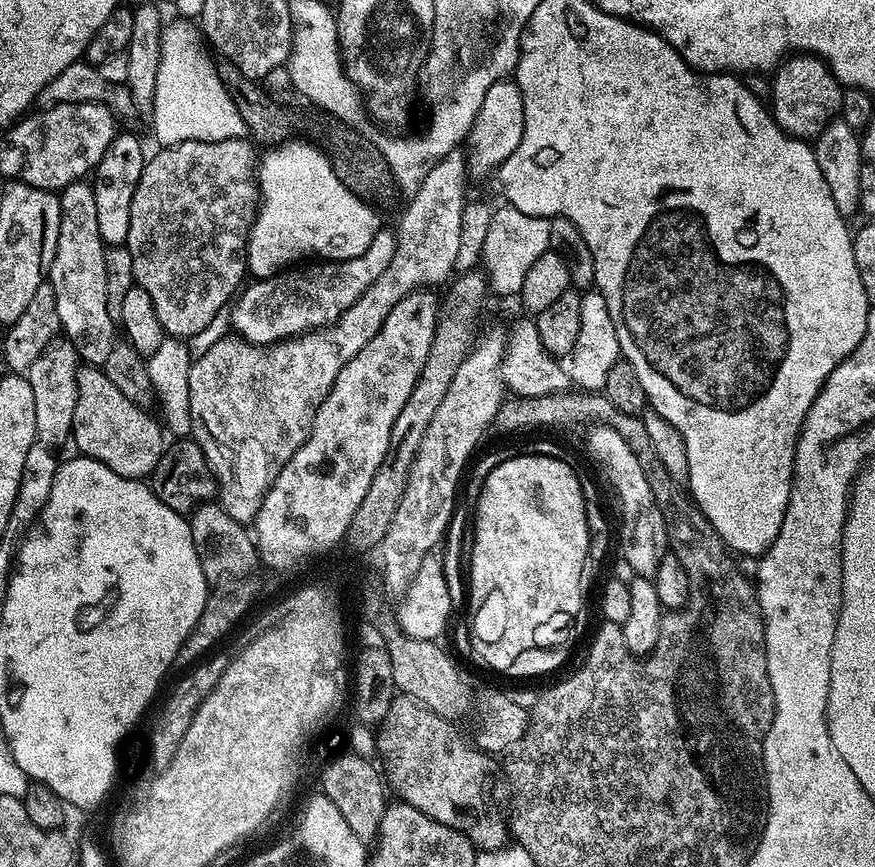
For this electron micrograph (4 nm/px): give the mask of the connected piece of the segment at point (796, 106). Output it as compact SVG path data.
M796 54L785 59L775 69L770 83L772 117L776 120L776 125L789 136L805 142L811 141L819 137L820 132L841 115L840 103L844 97L844 88L818 56Z

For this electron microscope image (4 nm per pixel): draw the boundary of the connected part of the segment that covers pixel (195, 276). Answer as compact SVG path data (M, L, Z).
M230 138L218 142L178 142L161 147L147 157L142 170L142 178L138 178L138 186L134 190L134 202L130 202L130 230L126 247L133 259L133 278L135 283L154 302L154 310L158 310L158 320L162 322L165 333L169 337L189 338L199 331L206 330L215 316L225 311L224 303L231 301L237 295L236 287L245 283L244 276L248 272L248 235L252 223L256 221L257 211L262 203L260 194L260 181L258 179L258 152L253 141L248 138Z

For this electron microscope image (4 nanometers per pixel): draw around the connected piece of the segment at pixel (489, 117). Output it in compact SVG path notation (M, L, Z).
M505 78L494 82L490 90L486 90L486 98L482 98L482 106L478 109L478 118L474 118L474 126L466 141L466 172L469 177L484 180L493 175L494 170L518 150L518 142L522 142L524 133L524 99L520 88L511 79Z

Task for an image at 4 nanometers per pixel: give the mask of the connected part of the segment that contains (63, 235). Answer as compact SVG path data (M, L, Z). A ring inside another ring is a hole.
M87 179L75 180L67 184L59 193L60 221L58 222L58 246L47 270L46 280L54 286L54 298L58 302L58 318L60 327L67 339L76 347L76 354L88 366L103 366L106 354L110 354L110 346L114 342L114 323L106 310L106 245L102 234L98 234L98 209L94 203L94 190Z

